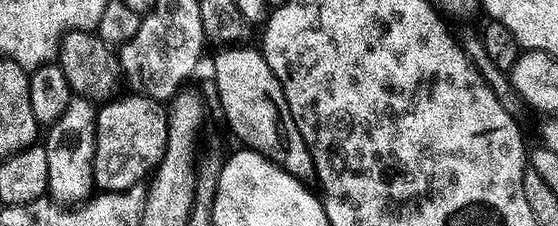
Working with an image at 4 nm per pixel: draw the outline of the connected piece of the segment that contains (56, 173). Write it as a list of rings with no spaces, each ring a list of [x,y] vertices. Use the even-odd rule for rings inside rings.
[[[73,98],[66,106],[66,114],[58,118],[47,129],[48,137],[42,140],[46,149],[46,160],[50,162],[48,196],[61,206],[79,206],[94,192],[94,150],[96,149],[96,114],[98,108],[93,101]]]

